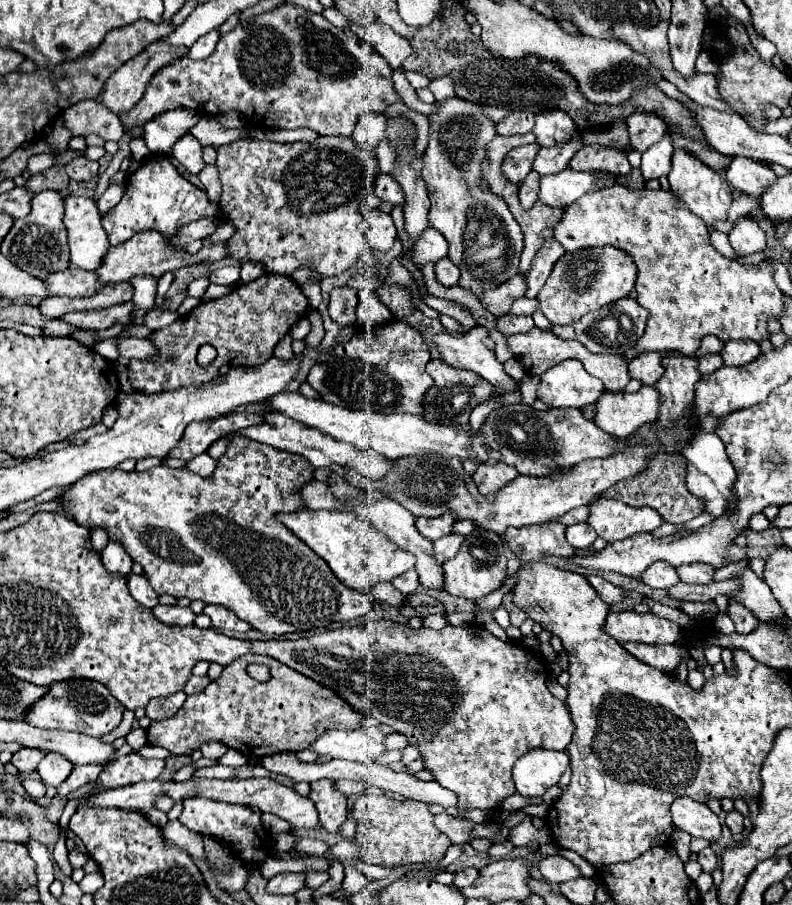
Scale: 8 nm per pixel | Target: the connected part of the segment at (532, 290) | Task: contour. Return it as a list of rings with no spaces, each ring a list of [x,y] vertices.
[[[546,239],[546,243],[540,247],[540,251],[536,253],[534,261],[532,261],[532,269],[530,273],[526,273],[526,297],[536,297],[544,285],[544,281],[548,279],[554,263],[560,259],[560,255],[564,255],[564,247],[554,239]]]

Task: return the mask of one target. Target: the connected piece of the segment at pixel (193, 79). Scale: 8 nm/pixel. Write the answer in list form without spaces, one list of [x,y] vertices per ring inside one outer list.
[[[284,3],[272,11],[238,23],[230,33],[222,35],[214,53],[206,59],[194,61],[182,57],[172,65],[160,69],[150,81],[142,99],[128,111],[120,115],[124,131],[132,127],[144,127],[154,117],[172,109],[192,109],[210,115],[220,115],[226,111],[242,113],[250,123],[260,123],[272,129],[312,129],[320,135],[350,135],[356,117],[360,113],[382,113],[386,105],[400,103],[398,93],[392,85],[390,65],[364,43],[354,31],[338,29],[328,23],[322,15],[308,13],[302,7]]]

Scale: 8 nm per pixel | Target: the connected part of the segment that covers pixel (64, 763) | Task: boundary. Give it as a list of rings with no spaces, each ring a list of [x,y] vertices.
[[[46,753],[46,757],[38,765],[38,775],[42,777],[44,785],[52,787],[58,787],[62,781],[66,781],[70,773],[72,773],[72,763],[60,753]]]

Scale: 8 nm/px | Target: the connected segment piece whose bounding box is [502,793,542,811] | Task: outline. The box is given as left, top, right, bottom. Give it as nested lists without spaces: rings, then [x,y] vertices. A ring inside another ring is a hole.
[[[514,793],[514,795],[510,795],[508,799],[504,799],[504,803],[502,803],[502,809],[506,809],[506,811],[518,811],[520,807],[524,807],[524,805],[528,805],[528,803],[540,803],[540,801],[542,801],[540,797],[528,799],[528,797],[522,797],[522,795]]]

